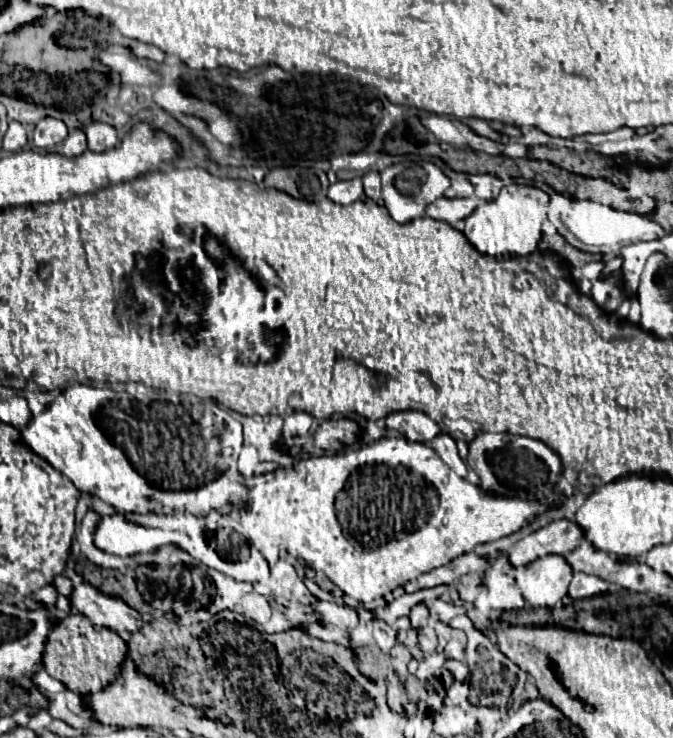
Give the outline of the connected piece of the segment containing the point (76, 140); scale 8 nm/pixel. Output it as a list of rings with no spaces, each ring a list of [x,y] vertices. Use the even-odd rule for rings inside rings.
[[[72,130],[68,138],[62,142],[62,154],[66,156],[76,156],[86,150],[86,136],[82,130]]]

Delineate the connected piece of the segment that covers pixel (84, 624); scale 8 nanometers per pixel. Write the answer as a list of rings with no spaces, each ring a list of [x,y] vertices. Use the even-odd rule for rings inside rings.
[[[68,614],[62,622],[54,624],[52,634],[48,636],[44,666],[52,678],[84,696],[96,692],[116,678],[118,664],[124,660],[124,654],[126,644],[116,632],[110,632],[106,628],[92,628],[92,624],[82,614]]]

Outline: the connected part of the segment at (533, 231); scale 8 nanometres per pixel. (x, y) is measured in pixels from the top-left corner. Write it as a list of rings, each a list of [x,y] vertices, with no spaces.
[[[520,184],[504,186],[494,200],[478,204],[476,210],[464,218],[462,234],[468,238],[468,246],[472,246],[472,250],[484,254],[514,256],[516,252],[536,252],[542,236],[540,224],[546,216],[546,206],[548,194],[538,188]]]

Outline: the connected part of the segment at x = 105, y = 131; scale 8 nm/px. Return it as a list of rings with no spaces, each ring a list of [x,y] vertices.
[[[90,122],[86,128],[84,128],[86,136],[88,136],[88,144],[90,144],[90,150],[104,150],[100,144],[104,146],[110,146],[116,138],[116,130],[108,124],[98,124],[98,122]]]

